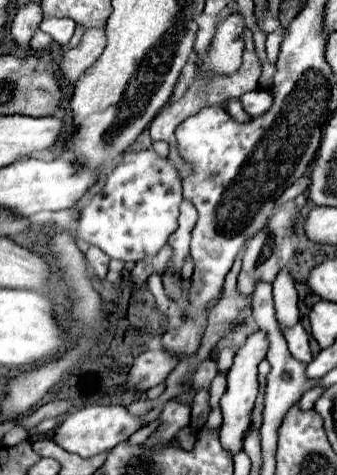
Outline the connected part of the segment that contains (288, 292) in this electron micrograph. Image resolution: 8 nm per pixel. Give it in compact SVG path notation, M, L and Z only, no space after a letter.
M281 269L277 273L273 281L273 297L275 297L275 311L277 311L277 321L281 329L283 325L293 325L293 321L299 321L295 279L287 269Z

